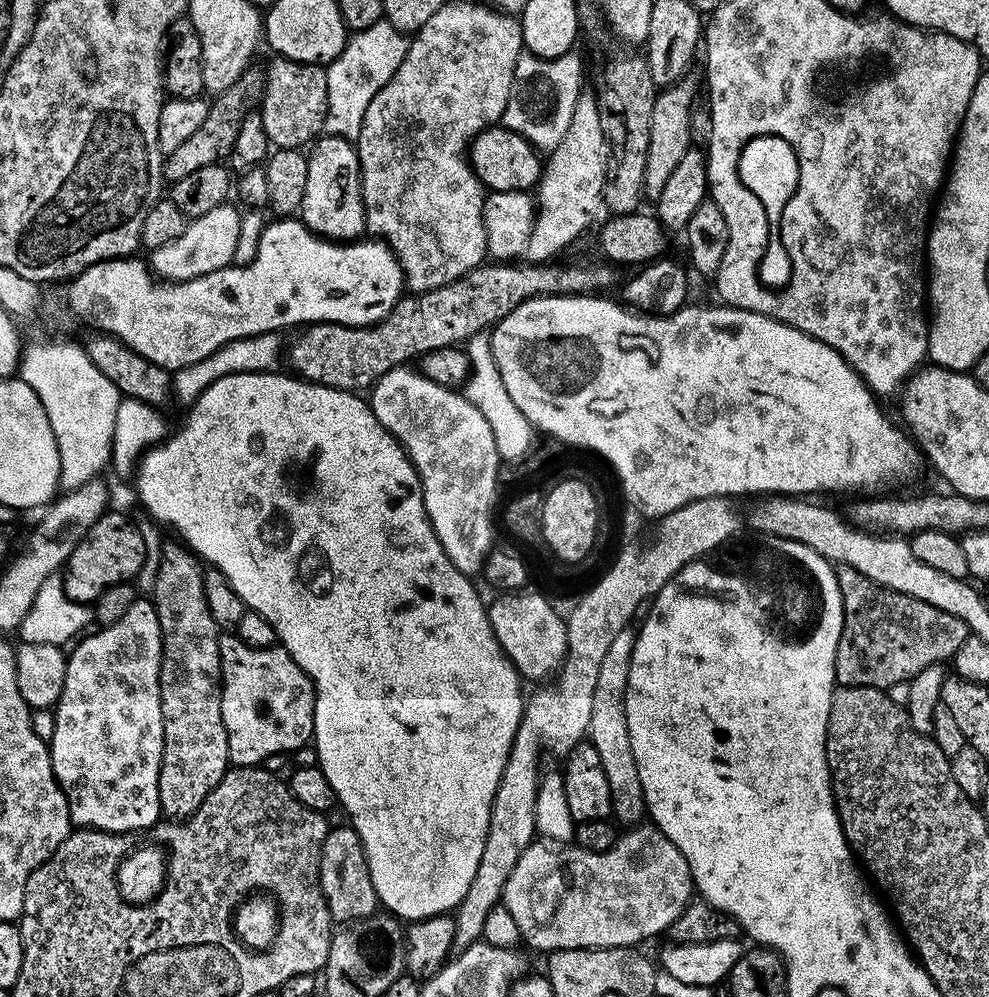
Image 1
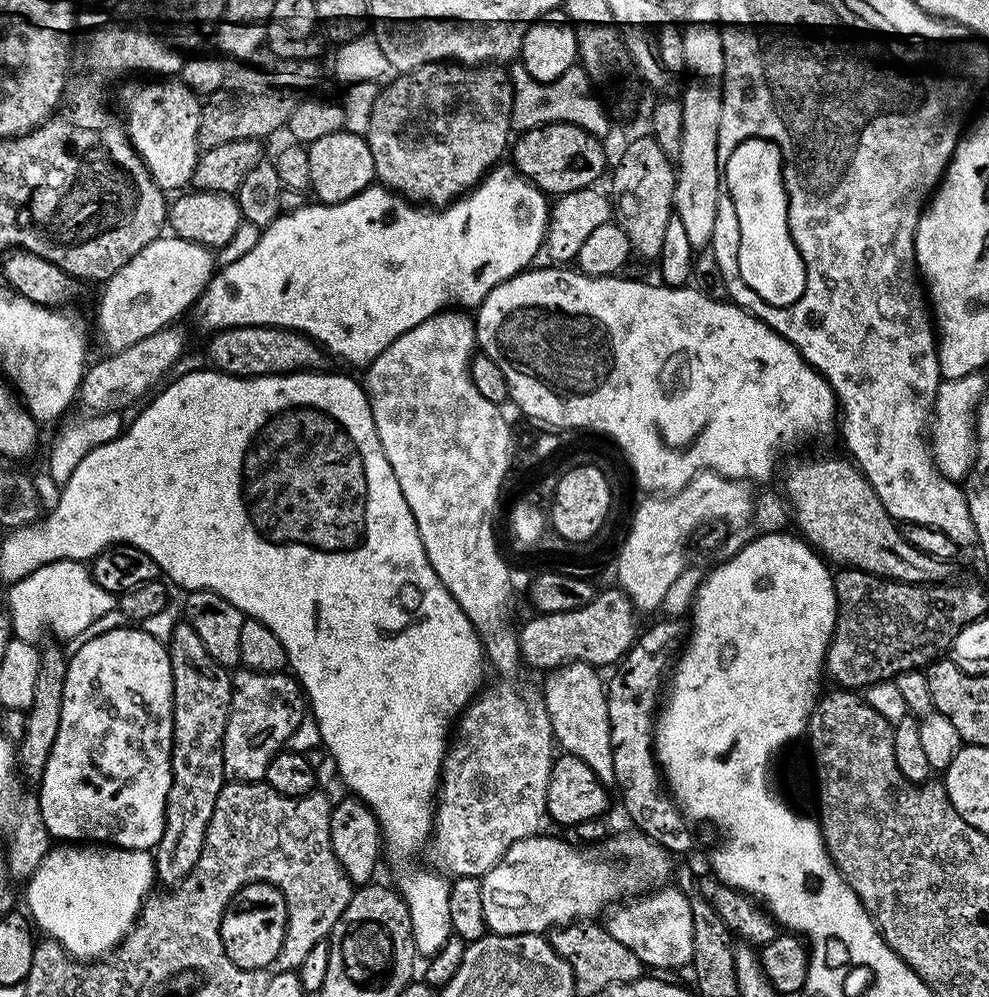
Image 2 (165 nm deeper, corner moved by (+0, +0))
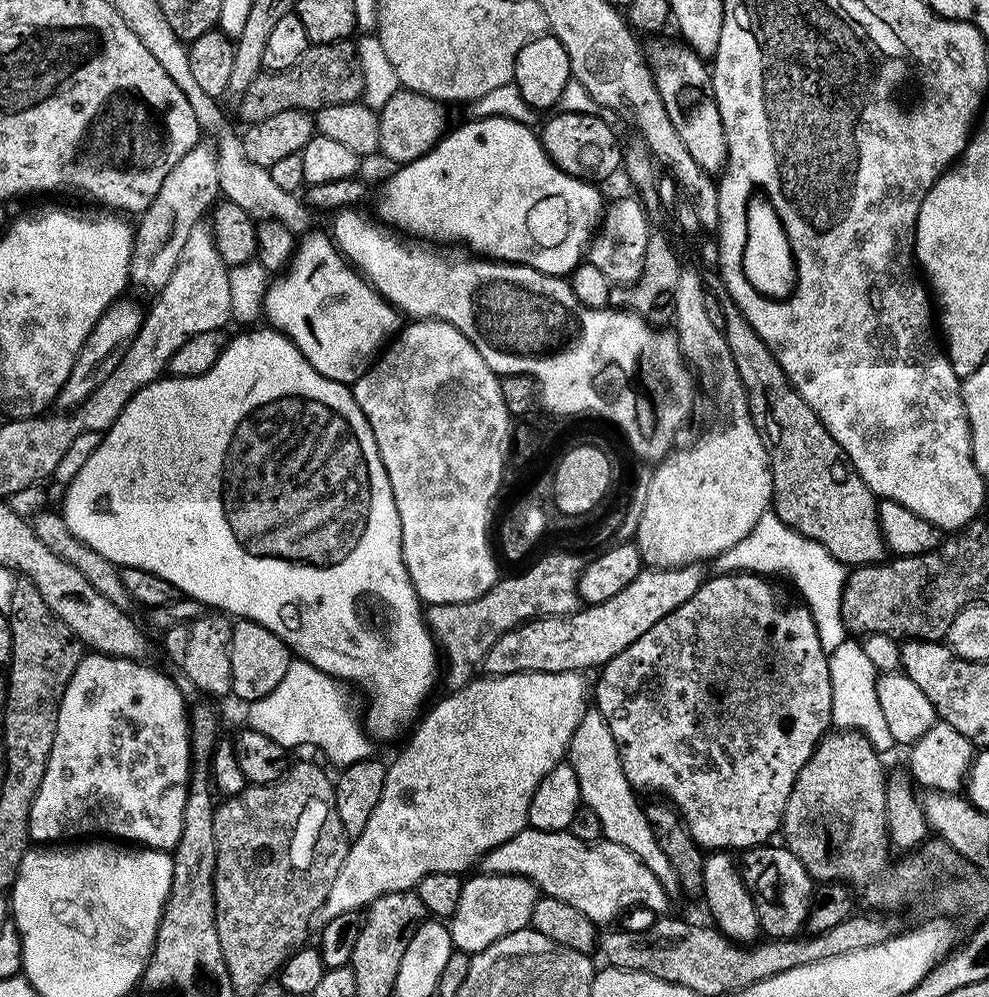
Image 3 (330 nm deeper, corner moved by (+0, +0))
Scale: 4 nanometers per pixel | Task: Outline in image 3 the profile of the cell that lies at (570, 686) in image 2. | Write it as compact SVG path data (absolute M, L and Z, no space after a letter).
M595 706L589 707L578 730L574 730L574 738L570 738L566 760L574 766L574 774L578 774L578 790L583 807L594 810L594 814L598 814L602 822L603 839L630 850L630 854L634 854L658 878L665 892L679 893L678 874L674 874L674 866L670 866L666 854L662 854L662 846L658 846L658 841L654 839L654 830L650 830L644 804L636 801L637 793L622 770L614 734L610 734L606 718L602 718Z

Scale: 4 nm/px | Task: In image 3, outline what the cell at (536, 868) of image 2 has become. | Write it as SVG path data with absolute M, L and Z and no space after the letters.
M469 875L462 886L462 898L458 900L458 910L450 917L452 946L455 951L475 954L486 950L498 938L514 934L528 928L532 922L534 906L538 899L538 889L525 876L480 876Z

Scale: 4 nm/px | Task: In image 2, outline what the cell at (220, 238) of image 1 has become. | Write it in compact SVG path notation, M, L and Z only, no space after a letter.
M161 234L150 246L142 246L122 270L103 285L100 309L96 312L96 328L109 353L120 352L134 342L142 342L150 334L169 327L188 307L195 305L212 281L214 252L201 244L186 242L171 234Z

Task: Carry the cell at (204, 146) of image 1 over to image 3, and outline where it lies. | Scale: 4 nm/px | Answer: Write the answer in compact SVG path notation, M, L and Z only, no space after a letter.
M351 39L325 44L313 44L294 66L277 72L261 71L254 82L238 98L240 116L245 125L262 122L262 118L274 118L282 110L306 110L313 114L326 106L342 102L354 102L364 95L362 62Z

